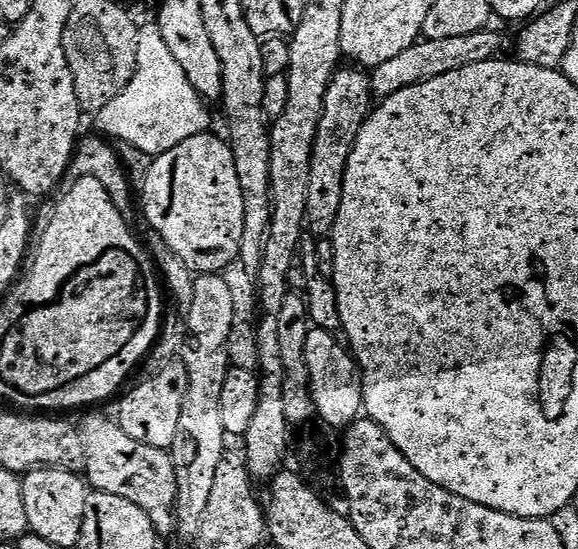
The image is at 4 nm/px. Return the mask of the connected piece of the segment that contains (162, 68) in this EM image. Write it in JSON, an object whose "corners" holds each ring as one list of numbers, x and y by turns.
{"corners":[[157,22,142,23,138,33,138,67,132,81,102,111,97,112,97,130,111,140,123,139,149,157,163,155,168,149,188,141,188,137,205,135,211,130,207,100,180,69,172,49,164,45]]}

